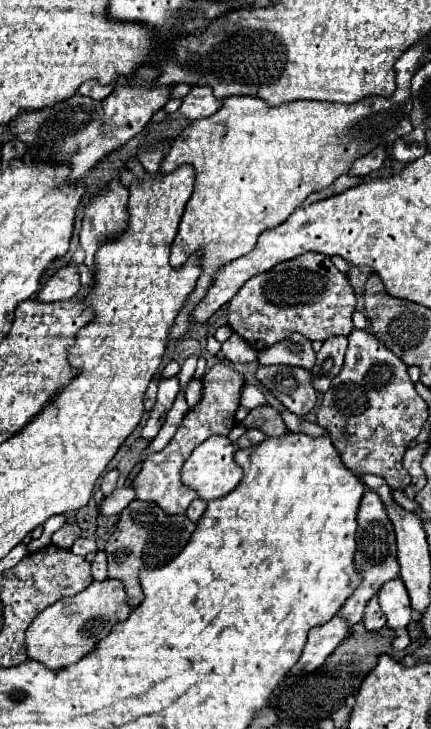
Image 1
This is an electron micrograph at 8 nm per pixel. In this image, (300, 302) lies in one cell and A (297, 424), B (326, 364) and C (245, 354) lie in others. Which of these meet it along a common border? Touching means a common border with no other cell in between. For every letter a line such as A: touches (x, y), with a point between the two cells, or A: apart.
A: apart
B: touches (335, 335)
C: touches (245, 341)

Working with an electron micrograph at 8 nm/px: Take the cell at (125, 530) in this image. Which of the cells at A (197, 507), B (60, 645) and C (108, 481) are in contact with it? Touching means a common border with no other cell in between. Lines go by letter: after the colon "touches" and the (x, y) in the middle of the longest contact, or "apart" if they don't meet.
A: touches (189, 519)
B: touches (123, 589)
C: apart

